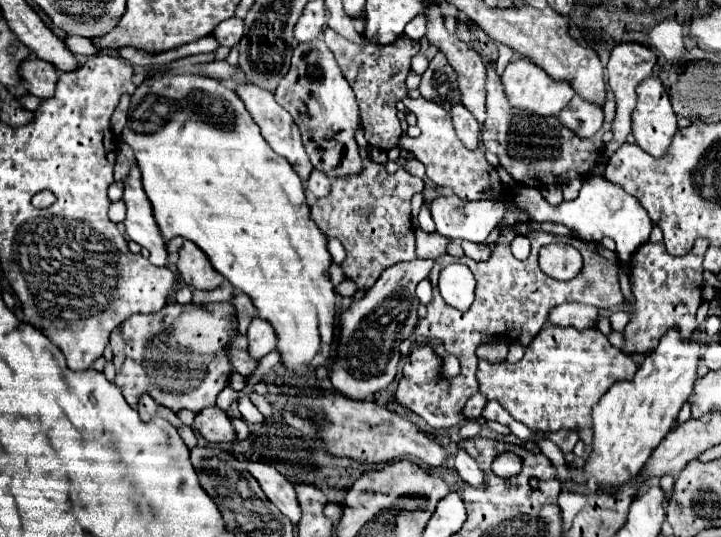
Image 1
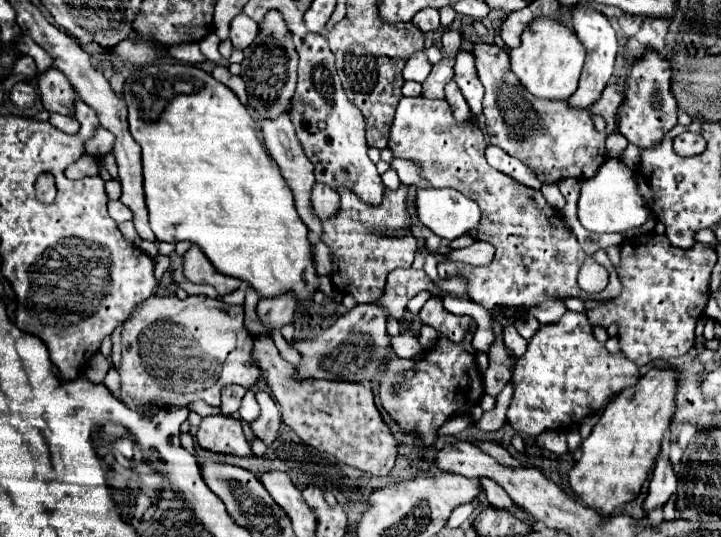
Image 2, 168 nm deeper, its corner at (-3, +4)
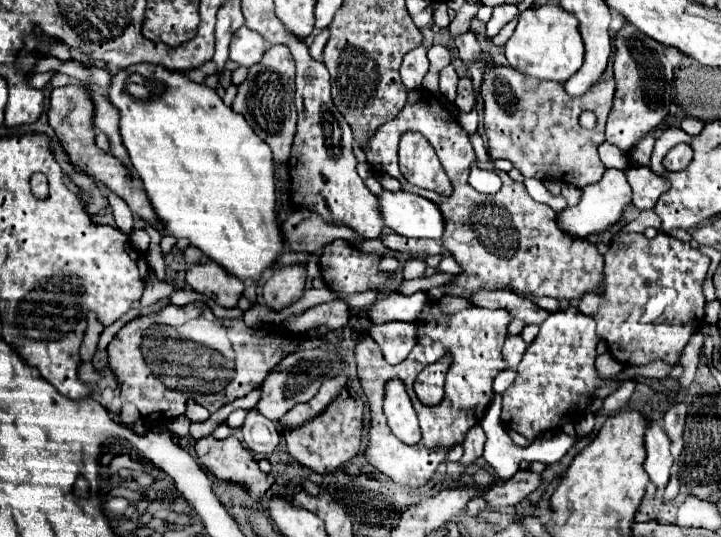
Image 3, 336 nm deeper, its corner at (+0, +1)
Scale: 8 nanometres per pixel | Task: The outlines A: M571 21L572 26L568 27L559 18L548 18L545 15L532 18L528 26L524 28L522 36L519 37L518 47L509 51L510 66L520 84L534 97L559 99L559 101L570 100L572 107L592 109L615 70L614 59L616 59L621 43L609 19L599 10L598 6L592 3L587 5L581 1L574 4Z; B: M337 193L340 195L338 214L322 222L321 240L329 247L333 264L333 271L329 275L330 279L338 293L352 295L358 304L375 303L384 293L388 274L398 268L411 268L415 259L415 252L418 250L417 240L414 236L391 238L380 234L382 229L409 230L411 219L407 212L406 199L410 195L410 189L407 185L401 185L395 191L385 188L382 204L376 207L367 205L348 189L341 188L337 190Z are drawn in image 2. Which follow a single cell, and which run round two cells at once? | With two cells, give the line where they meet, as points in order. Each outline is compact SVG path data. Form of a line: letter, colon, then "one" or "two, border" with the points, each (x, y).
A: two, border (572, 26), (575, 35), (584, 46), (585, 54), (577, 86), (570, 99)
B: one

